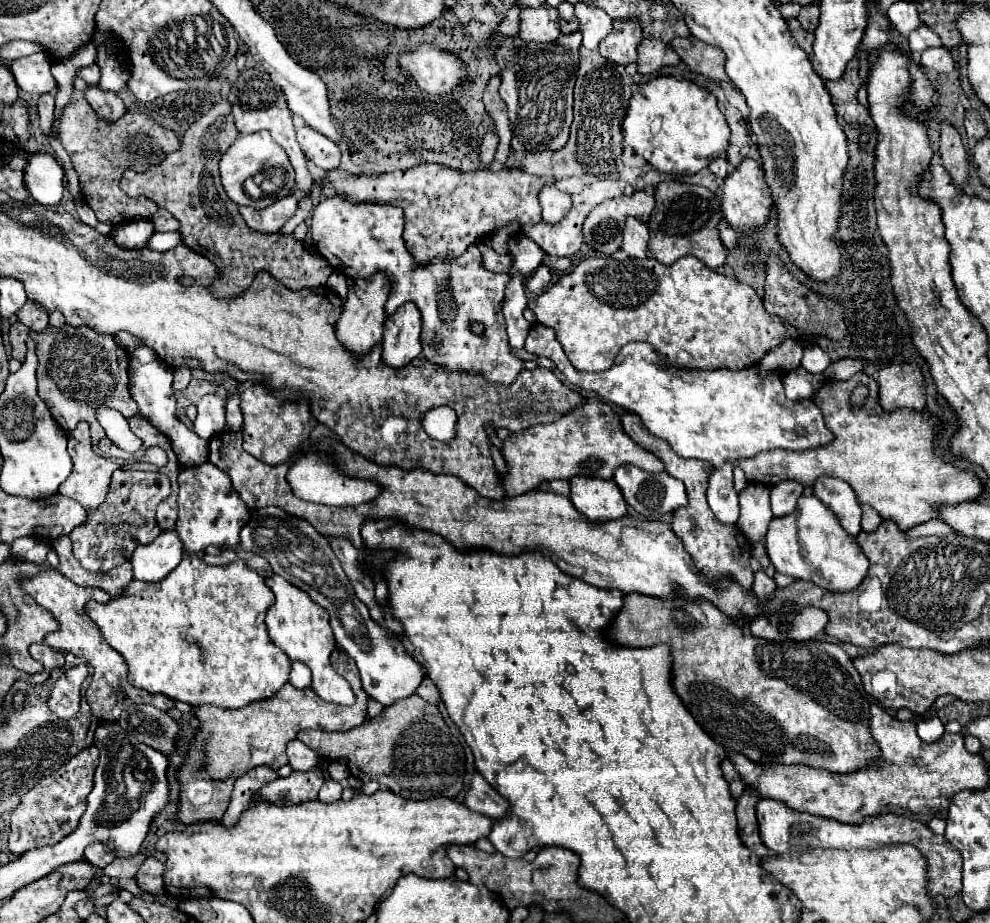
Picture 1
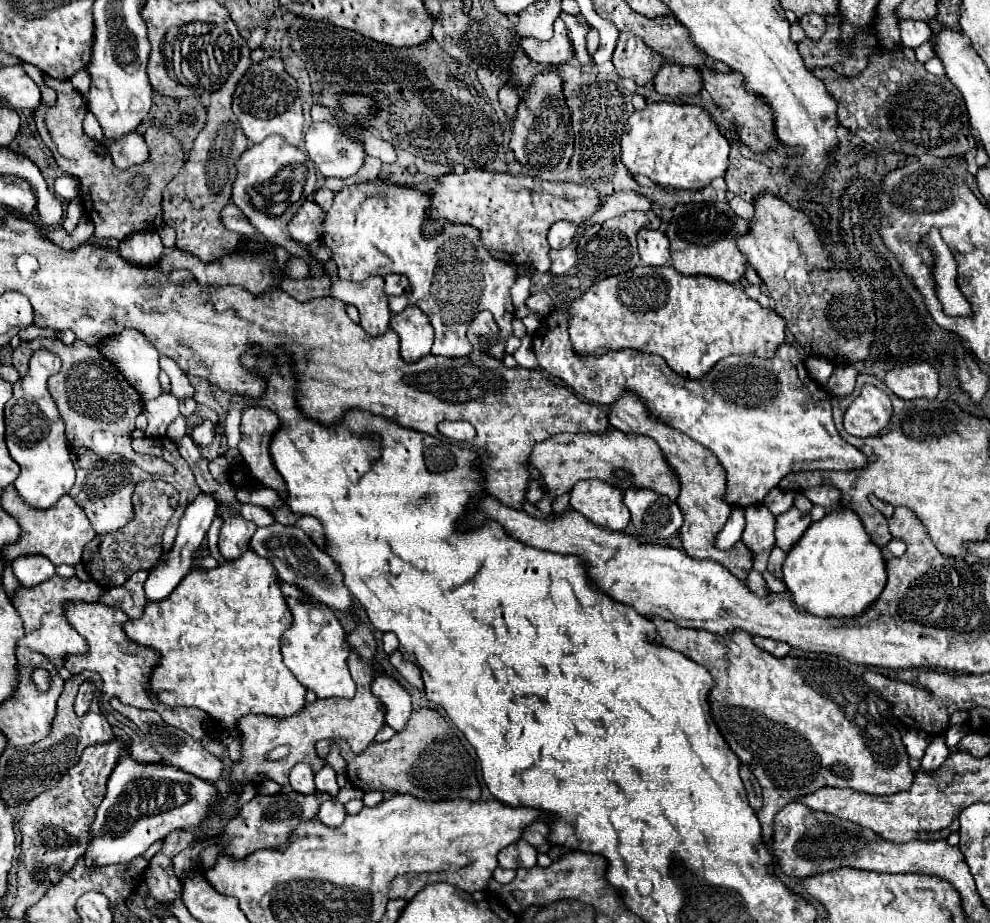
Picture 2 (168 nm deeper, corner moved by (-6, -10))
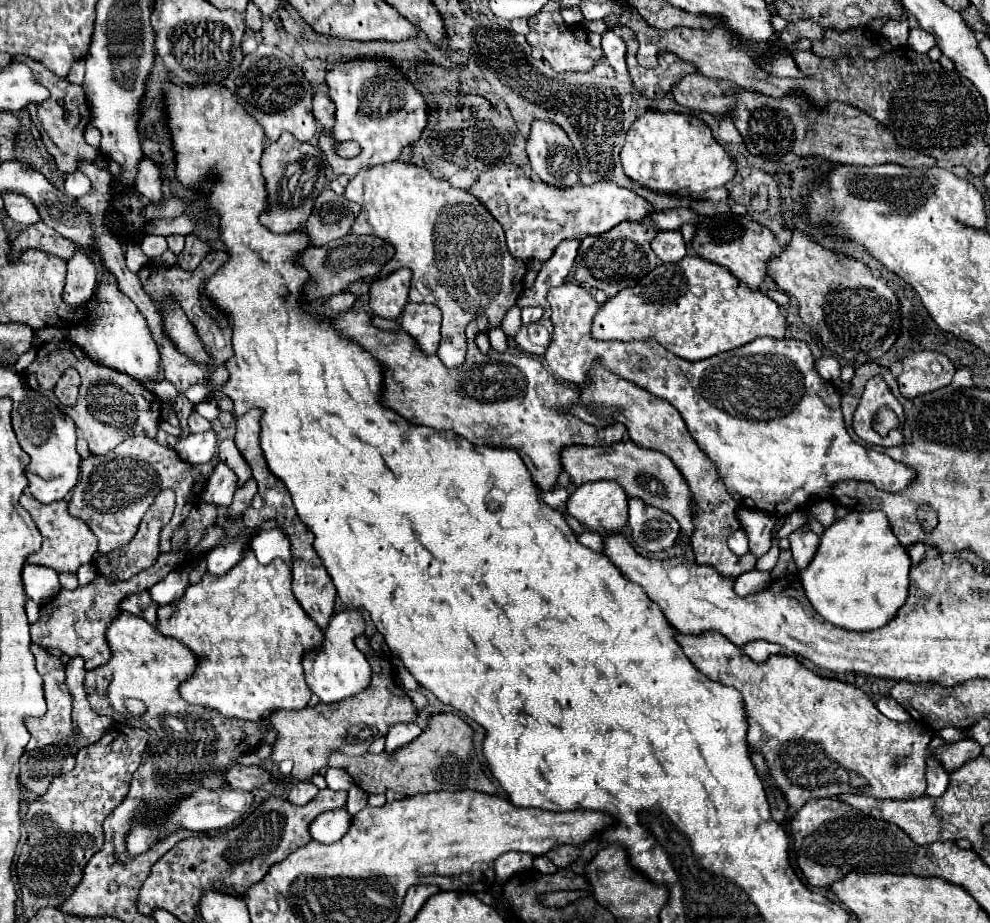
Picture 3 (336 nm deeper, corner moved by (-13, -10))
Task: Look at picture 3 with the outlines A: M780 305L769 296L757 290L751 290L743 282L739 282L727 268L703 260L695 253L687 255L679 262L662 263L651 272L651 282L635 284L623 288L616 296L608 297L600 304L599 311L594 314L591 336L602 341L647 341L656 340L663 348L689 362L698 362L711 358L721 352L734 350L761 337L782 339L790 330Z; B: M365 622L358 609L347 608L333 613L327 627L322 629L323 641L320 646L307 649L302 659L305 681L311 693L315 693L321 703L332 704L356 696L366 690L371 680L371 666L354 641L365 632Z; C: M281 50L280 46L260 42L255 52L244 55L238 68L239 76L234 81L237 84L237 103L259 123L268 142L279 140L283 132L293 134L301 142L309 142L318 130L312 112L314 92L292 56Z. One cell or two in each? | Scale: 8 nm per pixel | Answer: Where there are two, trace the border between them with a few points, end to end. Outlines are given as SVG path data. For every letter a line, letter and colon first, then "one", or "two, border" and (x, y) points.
A: one
B: one
C: one

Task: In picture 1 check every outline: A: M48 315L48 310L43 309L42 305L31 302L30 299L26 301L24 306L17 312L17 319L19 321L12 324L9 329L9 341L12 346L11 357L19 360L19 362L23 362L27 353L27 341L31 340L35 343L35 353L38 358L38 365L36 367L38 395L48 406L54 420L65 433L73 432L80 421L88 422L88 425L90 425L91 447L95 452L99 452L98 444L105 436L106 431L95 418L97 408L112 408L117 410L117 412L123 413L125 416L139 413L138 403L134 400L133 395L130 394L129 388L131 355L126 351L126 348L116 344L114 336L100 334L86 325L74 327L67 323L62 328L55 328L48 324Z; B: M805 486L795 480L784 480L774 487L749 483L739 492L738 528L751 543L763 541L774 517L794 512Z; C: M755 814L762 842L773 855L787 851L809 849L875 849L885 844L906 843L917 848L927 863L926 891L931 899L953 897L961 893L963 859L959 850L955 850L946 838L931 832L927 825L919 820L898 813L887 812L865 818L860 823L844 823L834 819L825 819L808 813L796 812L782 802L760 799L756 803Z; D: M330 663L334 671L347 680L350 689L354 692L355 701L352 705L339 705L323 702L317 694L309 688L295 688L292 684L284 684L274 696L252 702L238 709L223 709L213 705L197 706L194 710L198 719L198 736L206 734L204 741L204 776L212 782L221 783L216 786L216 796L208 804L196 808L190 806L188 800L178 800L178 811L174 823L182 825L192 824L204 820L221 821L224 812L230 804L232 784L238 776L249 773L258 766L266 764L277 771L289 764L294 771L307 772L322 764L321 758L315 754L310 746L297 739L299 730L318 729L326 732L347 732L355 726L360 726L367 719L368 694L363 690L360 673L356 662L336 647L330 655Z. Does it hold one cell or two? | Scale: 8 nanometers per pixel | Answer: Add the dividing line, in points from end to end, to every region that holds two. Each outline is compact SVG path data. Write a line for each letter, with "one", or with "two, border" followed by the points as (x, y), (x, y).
A: two, border (18, 321), (36, 331), (43, 330), (48, 324)
B: two, border (771, 487), (769, 492), (770, 509), (774, 516)
C: one
D: two, border (296, 739), (292, 738), (286, 744), (286, 758), (289, 763)

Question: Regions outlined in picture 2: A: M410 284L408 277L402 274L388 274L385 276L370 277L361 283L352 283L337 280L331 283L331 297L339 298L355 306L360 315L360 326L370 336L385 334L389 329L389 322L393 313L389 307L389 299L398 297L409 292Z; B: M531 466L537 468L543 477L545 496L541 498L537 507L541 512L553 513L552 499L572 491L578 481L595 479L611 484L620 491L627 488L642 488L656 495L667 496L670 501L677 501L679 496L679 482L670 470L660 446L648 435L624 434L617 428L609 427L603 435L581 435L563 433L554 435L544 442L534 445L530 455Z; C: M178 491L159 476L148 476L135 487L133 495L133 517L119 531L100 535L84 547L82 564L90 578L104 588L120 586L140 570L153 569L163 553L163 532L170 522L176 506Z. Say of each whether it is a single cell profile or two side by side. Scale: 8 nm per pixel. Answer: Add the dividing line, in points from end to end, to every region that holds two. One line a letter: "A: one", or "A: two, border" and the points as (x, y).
A: one
B: one
C: one

